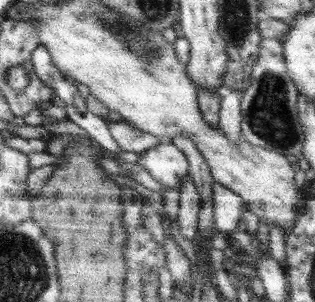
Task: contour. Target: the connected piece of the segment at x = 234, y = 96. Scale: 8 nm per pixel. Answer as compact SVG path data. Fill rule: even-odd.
M240 90L224 91L220 101L218 113L219 128L223 130L225 137L229 141L239 141L242 139L242 93Z

